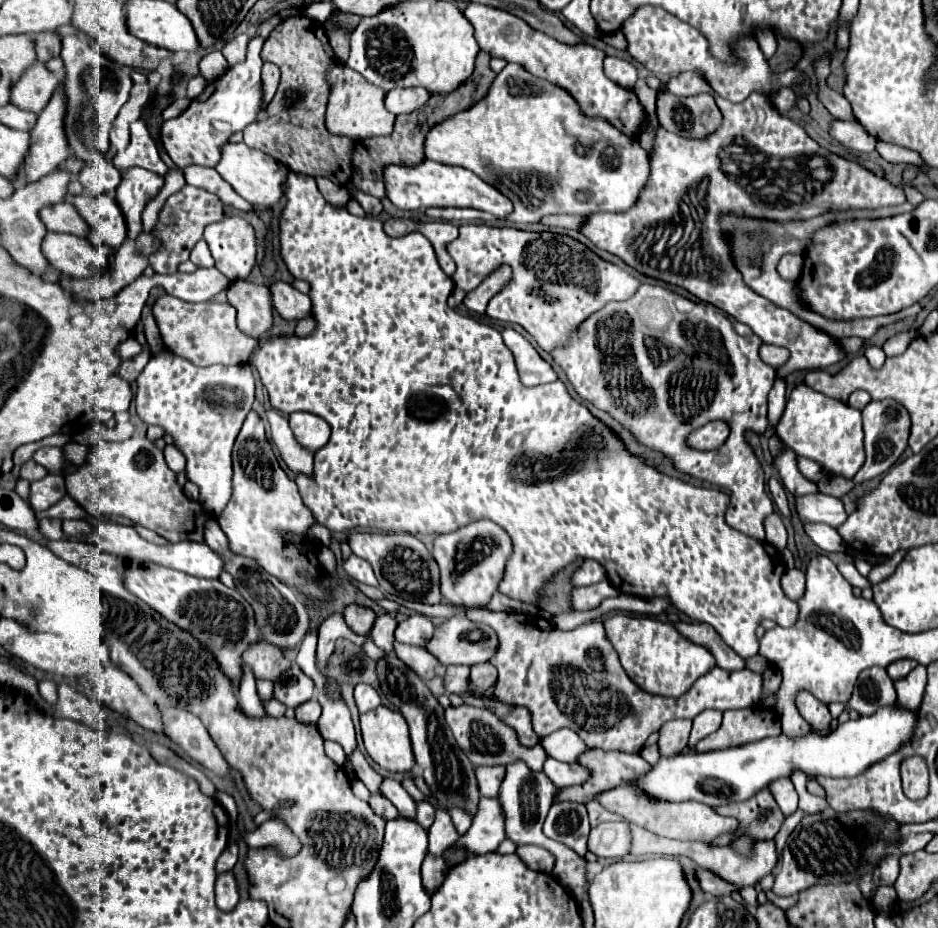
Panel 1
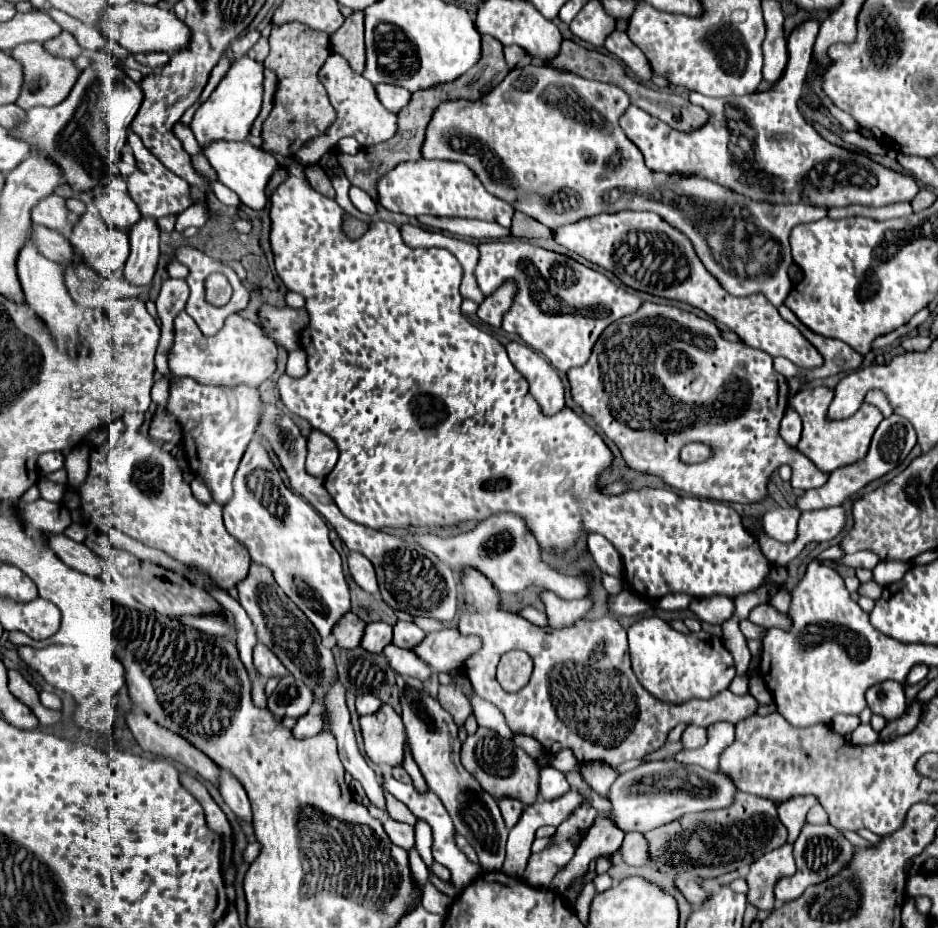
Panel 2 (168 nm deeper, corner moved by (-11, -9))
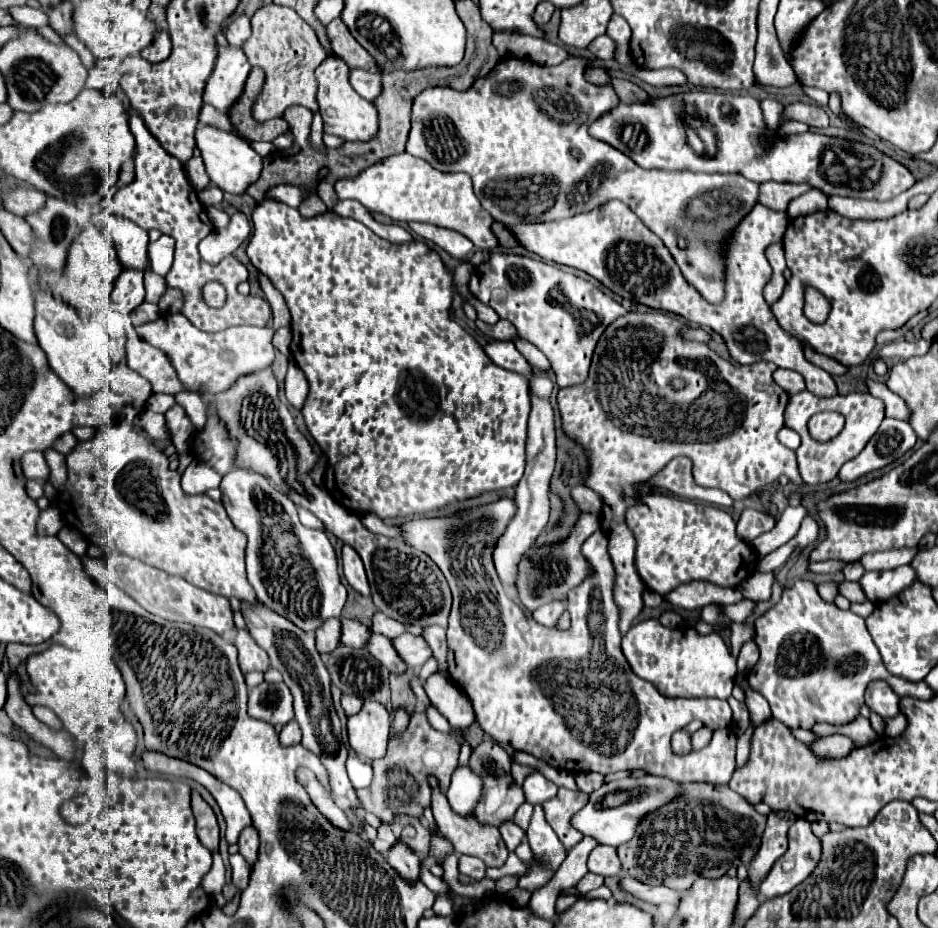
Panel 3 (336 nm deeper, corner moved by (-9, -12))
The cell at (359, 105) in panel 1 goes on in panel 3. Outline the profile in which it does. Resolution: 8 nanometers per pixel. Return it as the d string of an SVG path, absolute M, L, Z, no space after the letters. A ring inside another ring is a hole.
M328 56L318 68L316 68L316 80L318 80L318 106L324 120L324 132L340 136L344 140L352 142L368 142L378 132L378 112L376 106L364 100L350 84L348 80L348 66L344 60L336 56Z

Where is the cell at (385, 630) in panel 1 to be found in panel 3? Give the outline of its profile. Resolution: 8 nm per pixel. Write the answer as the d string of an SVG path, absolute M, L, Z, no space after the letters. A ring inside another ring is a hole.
M342 620L342 644L350 648L366 648L372 630L356 620Z

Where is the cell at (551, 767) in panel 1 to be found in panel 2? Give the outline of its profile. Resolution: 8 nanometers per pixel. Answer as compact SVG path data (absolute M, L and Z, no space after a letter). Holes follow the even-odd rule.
M544 767L544 769L540 769L538 791L540 791L542 799L558 799L558 797L562 797L562 793L570 791L570 785L562 771L558 771L554 767Z

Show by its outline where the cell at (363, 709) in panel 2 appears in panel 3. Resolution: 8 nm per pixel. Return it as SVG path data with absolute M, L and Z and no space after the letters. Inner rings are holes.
M344 694L344 696L342 696L342 708L346 710L346 714L348 714L348 716L352 716L352 714L360 712L360 708L362 708L362 700L360 700L358 696Z

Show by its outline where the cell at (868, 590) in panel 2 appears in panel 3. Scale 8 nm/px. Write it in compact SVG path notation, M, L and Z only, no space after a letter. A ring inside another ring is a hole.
M842 582L840 584L840 594L842 596L846 596L850 602L864 602L864 600L868 600L866 596L864 596L864 590L860 588L860 584L858 582Z

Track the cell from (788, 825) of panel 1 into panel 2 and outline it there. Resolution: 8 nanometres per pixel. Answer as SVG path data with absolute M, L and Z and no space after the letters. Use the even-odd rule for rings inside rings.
M786 843L754 861L746 875L748 883L748 903L758 911L770 911L776 907L774 883L796 871L792 859L792 845Z

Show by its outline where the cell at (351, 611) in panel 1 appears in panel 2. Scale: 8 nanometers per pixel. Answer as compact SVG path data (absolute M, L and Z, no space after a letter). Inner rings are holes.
M346 613L346 617L342 617L334 629L332 629L332 635L336 637L336 643L338 647L342 649L354 649L360 645L360 639L362 639L362 629L364 629L364 621L360 621L354 613Z

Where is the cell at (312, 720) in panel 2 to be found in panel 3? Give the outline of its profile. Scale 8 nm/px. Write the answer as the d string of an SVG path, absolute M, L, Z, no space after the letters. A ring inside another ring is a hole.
M296 720L288 722L282 732L280 732L280 744L282 746L294 746L294 744L300 744L300 738L302 738L302 732L300 732L300 726L296 724Z

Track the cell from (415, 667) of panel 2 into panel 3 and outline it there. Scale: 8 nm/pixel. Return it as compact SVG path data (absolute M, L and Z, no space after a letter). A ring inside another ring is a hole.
M372 634L368 640L368 652L382 664L386 666L392 674L402 674L406 672L404 660L400 660L400 656L396 656L396 648L392 648L392 642L380 634Z

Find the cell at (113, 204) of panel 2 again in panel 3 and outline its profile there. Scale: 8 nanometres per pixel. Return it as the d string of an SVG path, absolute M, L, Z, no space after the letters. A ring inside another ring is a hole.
M110 216L104 220L104 232L114 240L122 266L146 268L148 232L140 230L132 220L124 216Z

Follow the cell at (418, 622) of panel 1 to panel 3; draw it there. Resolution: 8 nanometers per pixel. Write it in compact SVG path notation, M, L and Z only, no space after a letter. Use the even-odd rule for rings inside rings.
M376 612L376 616L374 616L374 624L372 624L372 632L382 634L382 636L394 640L396 636L400 636L400 634L406 632L406 626L400 624L398 620L392 620L392 618L384 616L382 612Z

